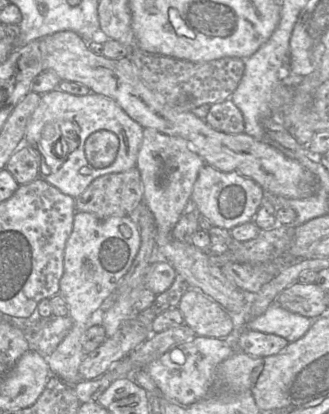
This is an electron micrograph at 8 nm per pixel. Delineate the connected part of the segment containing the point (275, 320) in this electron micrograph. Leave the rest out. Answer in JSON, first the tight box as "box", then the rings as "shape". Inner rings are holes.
{"box":[244,302,312,343],"shape":[[[274,302],[263,314],[248,320],[244,328],[275,334],[291,343],[303,337],[312,322],[311,318],[290,312]]]}

